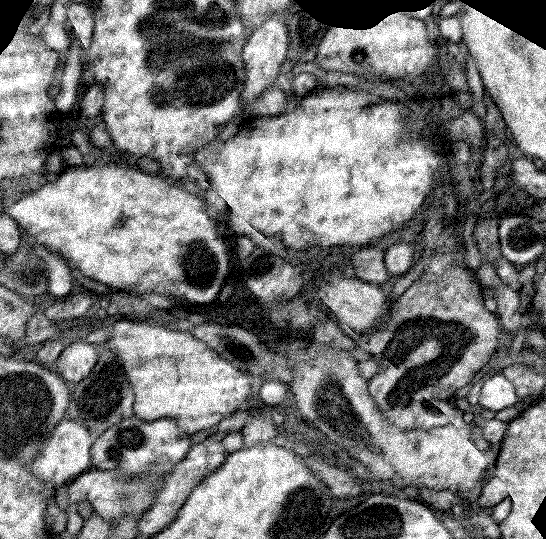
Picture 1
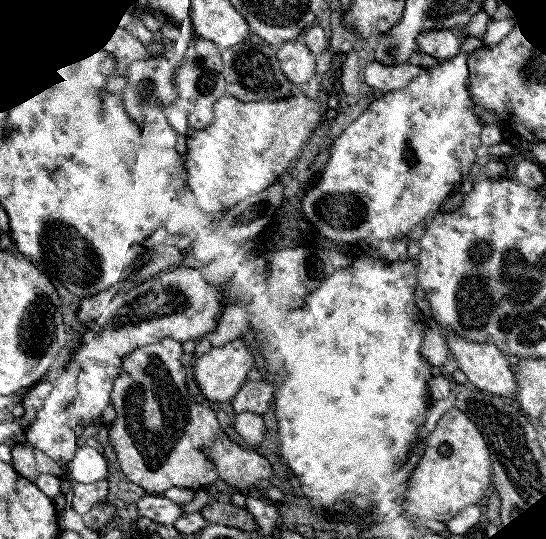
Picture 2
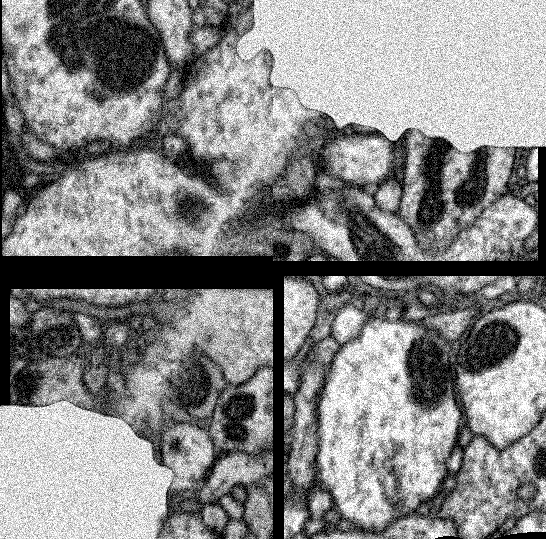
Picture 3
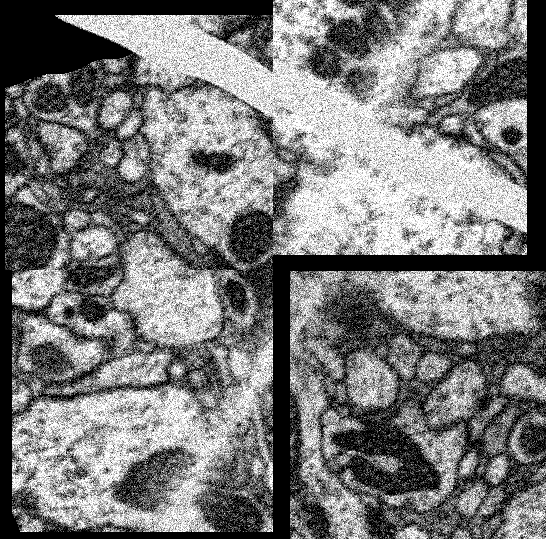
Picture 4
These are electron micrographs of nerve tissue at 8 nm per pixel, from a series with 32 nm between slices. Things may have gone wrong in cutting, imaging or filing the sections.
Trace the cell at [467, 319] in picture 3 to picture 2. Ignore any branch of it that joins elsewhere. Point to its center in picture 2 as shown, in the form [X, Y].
[90, 308]

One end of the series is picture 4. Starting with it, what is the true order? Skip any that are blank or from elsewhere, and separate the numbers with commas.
4, 2, 1, 3

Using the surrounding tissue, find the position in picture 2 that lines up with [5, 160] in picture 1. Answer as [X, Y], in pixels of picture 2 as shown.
[510, 73]

